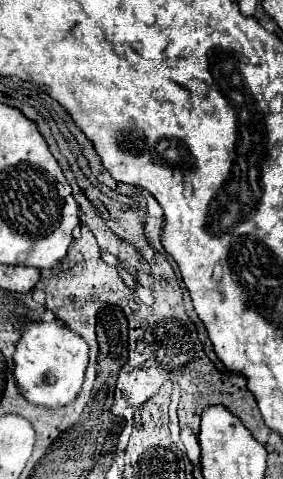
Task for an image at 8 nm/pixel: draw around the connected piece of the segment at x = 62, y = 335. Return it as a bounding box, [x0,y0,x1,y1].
[14,321,88,409]

